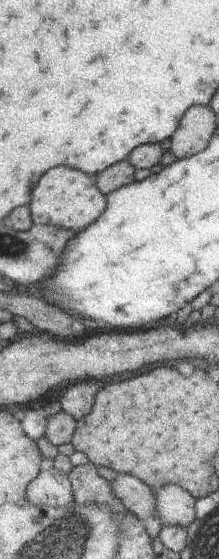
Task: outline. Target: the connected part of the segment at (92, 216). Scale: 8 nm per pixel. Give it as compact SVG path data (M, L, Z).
M60 166L44 173L40 183L32 191L30 211L35 224L85 230L96 223L108 209L108 199L96 185L96 177L73 167Z

